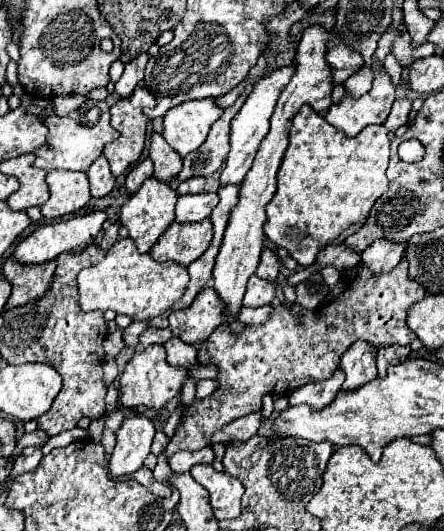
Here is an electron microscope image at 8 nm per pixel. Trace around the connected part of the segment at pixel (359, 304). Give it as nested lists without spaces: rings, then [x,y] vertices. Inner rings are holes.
[[[402,259],[392,271],[374,275],[366,265],[346,269],[336,287],[330,289],[326,299],[316,311],[302,309],[298,303],[280,303],[272,309],[270,319],[258,327],[246,325],[242,333],[232,333],[230,325],[220,325],[198,349],[200,365],[218,367],[218,387],[206,399],[196,399],[184,413],[184,421],[176,429],[168,443],[166,455],[180,451],[198,451],[208,445],[208,437],[226,425],[248,413],[262,409],[262,397],[266,393],[286,395],[308,383],[320,383],[328,379],[342,357],[342,353],[356,339],[374,343],[398,343],[410,345],[416,335],[406,325],[406,311],[420,301],[426,291],[418,281],[408,277],[408,261]]]

